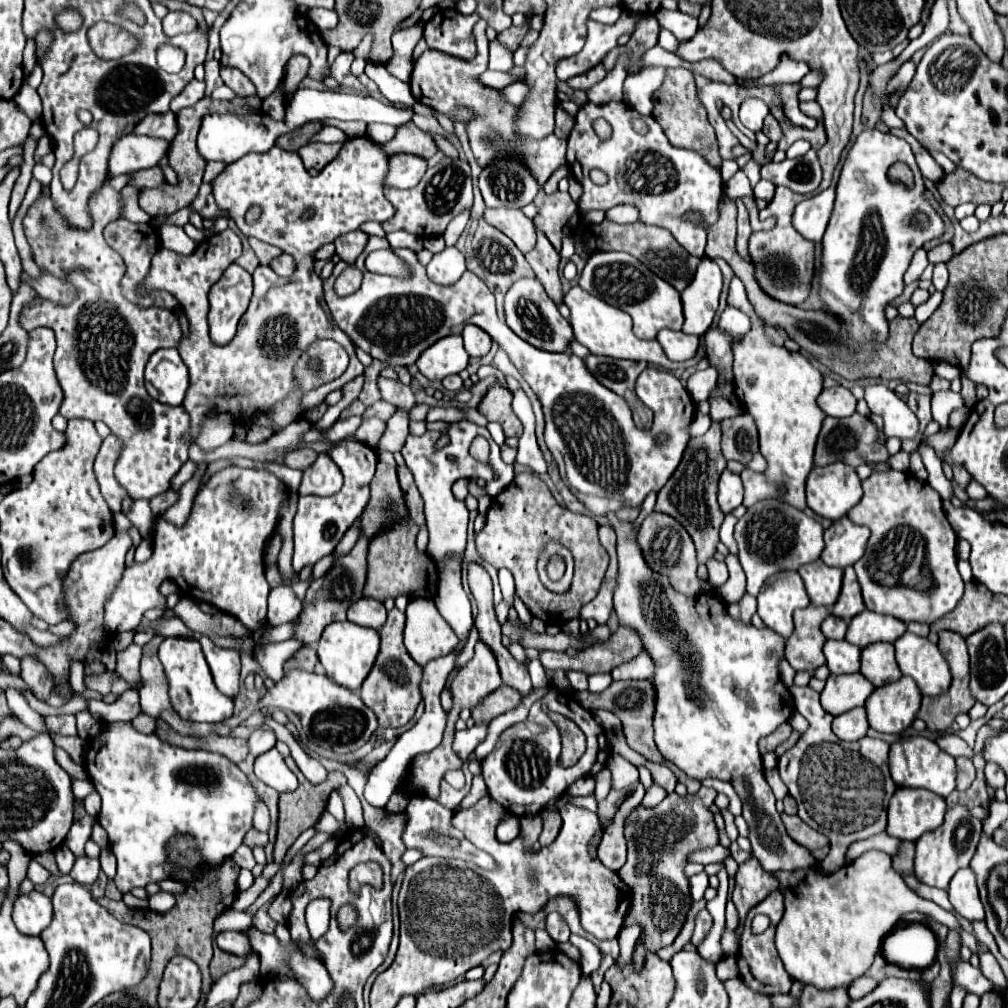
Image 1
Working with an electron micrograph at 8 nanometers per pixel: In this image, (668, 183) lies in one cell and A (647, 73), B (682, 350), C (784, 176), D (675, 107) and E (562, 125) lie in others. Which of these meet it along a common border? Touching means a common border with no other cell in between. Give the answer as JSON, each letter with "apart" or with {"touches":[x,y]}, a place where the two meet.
{"A":{"touches":[632,108]},"B":"apart","C":"apart","D":{"touches":[683,148]},"E":{"touches":[572,129]}}

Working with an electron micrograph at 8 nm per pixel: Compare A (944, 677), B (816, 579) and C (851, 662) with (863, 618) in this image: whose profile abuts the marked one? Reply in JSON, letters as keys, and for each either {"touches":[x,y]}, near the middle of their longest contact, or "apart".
{"A":{"touches":[899,636]},"B":"apart","C":{"touches":[852,643]}}

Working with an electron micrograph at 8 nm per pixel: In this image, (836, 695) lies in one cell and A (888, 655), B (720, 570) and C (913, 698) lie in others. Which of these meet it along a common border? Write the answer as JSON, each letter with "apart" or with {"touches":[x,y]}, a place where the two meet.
{"A":{"touches":[867,679]},"B":"apart","C":{"touches":[868,696]}}

